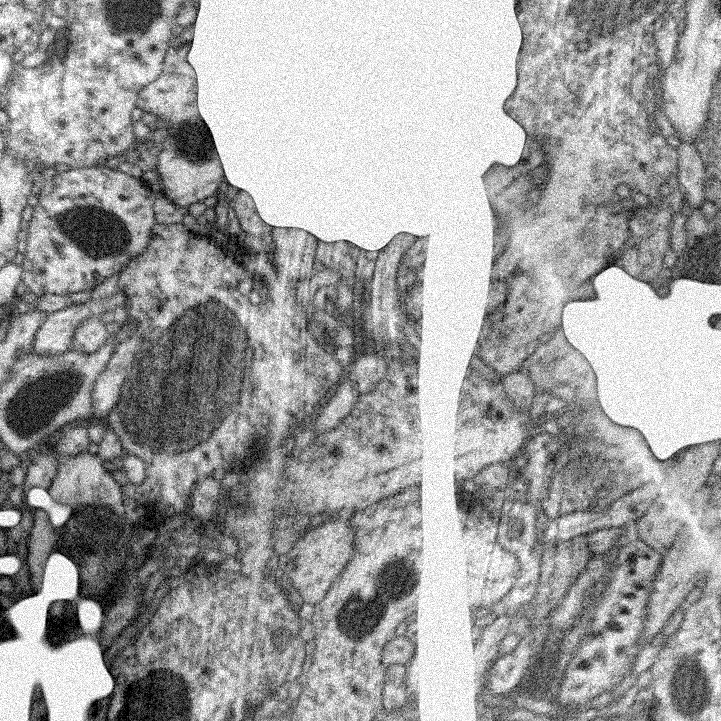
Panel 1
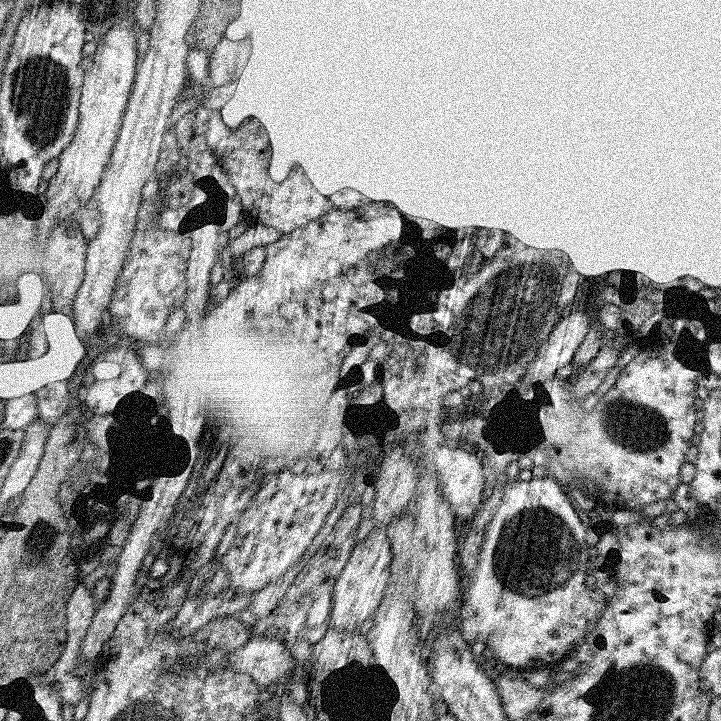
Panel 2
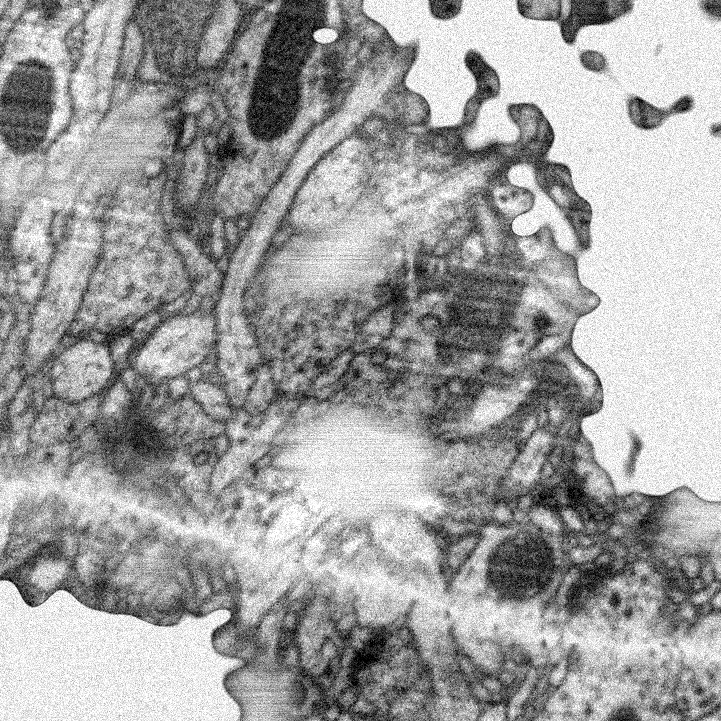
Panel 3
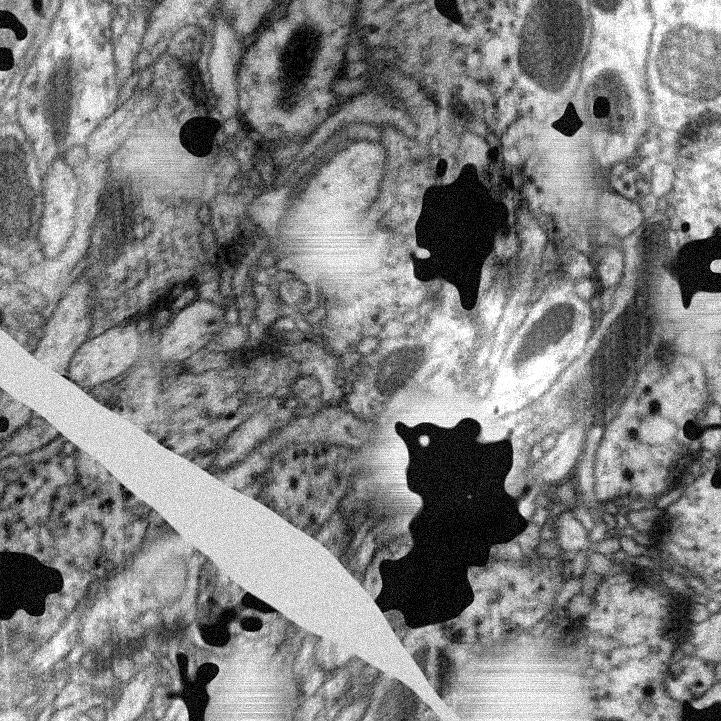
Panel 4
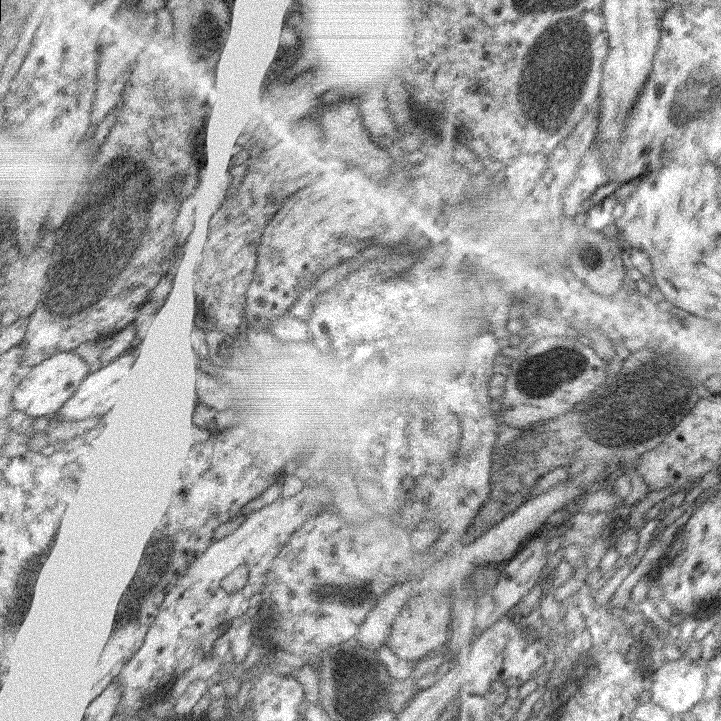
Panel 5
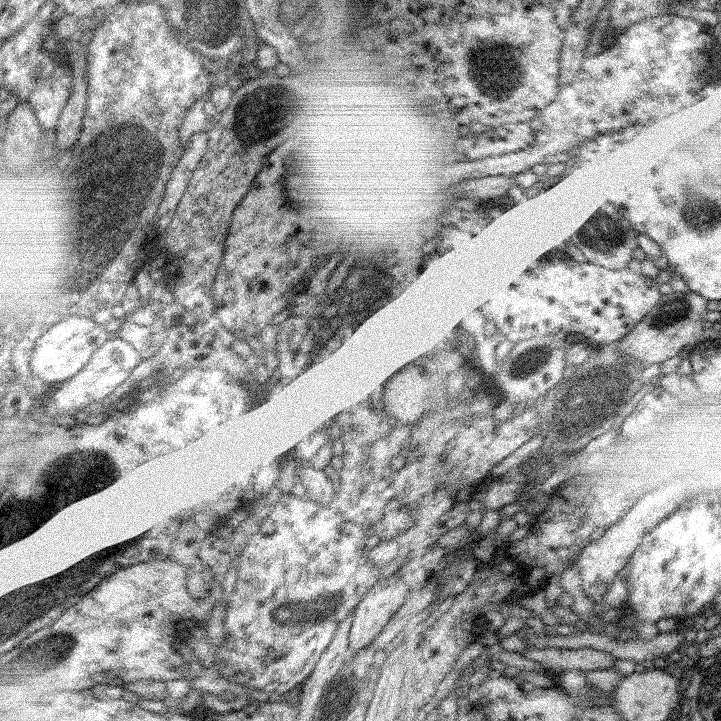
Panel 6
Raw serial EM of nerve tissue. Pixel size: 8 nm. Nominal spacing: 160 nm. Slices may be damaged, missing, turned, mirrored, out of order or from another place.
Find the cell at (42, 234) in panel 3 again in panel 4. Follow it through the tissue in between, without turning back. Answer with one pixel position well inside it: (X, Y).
(62, 194)

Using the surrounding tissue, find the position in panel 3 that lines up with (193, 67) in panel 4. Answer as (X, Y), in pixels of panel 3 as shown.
(171, 76)

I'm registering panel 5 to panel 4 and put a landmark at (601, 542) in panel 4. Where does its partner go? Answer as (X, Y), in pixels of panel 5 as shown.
(620, 562)

